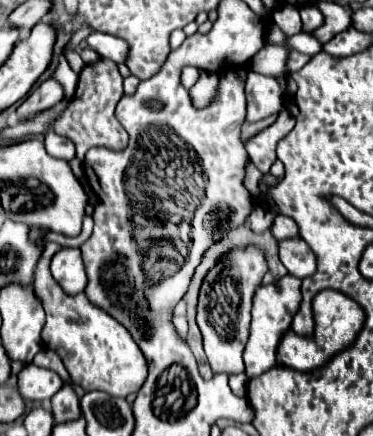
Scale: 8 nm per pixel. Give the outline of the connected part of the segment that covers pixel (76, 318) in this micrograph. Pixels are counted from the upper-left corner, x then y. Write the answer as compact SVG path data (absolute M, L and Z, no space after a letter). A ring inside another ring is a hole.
M48 243L34 273L34 295L42 301L46 311L46 325L42 329L42 341L48 349L56 351L68 369L72 381L80 385L84 391L104 391L112 397L126 397L130 393L138 393L142 383L148 377L148 365L130 337L128 329L114 321L104 309L98 309L88 301L84 293L66 295L62 287L50 275L50 259L62 247L58 243Z

